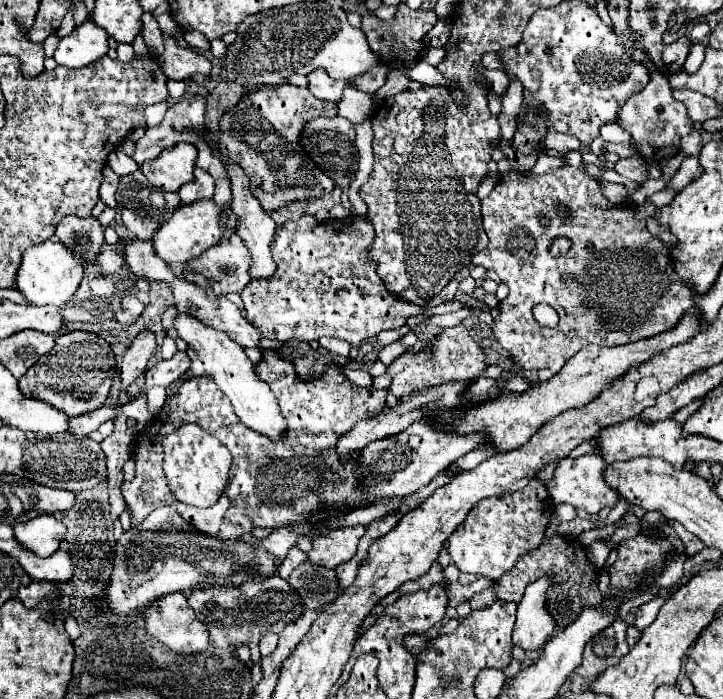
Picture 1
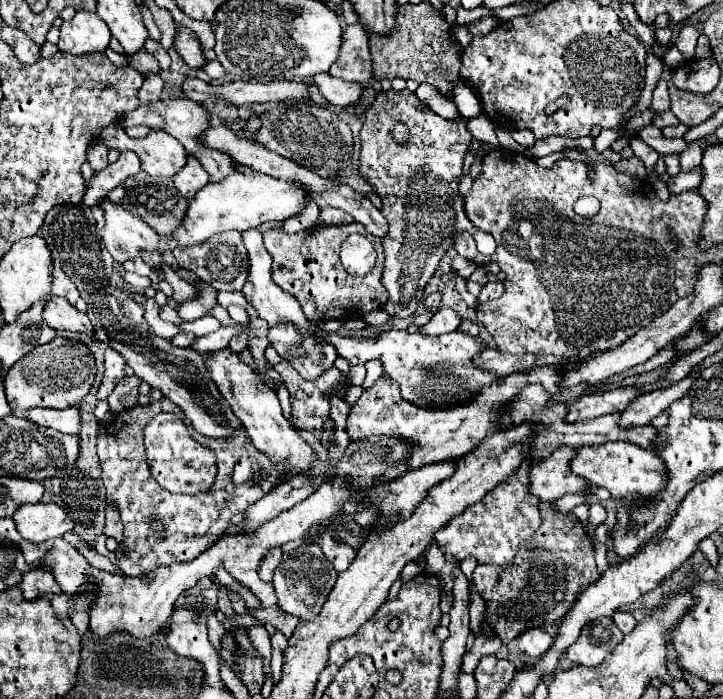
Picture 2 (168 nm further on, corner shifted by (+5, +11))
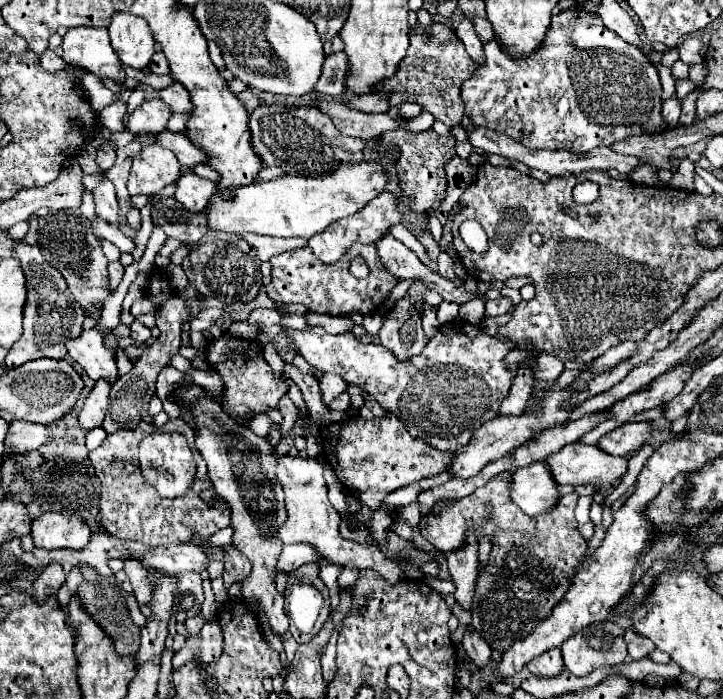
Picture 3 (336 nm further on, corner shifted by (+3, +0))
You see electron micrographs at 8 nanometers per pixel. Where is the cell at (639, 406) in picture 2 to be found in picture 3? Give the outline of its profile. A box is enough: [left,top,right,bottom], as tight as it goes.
[599,423,651,455]

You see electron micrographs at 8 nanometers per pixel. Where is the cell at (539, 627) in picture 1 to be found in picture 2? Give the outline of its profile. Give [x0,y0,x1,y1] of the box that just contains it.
[517,628,553,658]

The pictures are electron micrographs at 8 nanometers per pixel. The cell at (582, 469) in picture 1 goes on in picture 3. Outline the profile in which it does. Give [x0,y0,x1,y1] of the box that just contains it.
[509,463,559,517]

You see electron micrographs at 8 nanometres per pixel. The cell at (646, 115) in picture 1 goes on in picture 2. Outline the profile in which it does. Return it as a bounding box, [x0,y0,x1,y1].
[649,78,671,114]

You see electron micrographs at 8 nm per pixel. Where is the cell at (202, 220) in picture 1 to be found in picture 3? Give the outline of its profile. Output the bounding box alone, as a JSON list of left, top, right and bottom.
[207,161,385,237]

